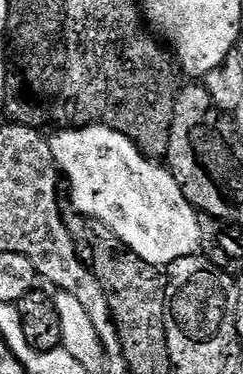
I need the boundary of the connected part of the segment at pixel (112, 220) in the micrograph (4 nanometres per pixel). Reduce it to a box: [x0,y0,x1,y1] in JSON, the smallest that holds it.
[50,125,200,267]

